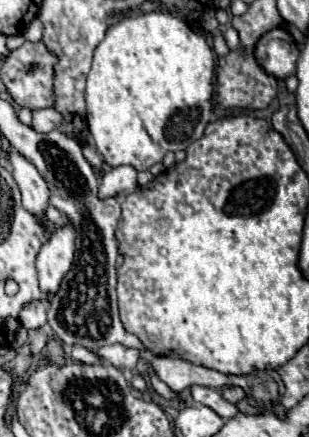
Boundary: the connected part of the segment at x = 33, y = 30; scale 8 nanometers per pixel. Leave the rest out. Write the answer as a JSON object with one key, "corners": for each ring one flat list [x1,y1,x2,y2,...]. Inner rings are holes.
{"corners":[[34,19,34,21,28,25,28,29,24,31,24,37,26,37,28,41,40,41,40,39,42,39,42,23,40,23,40,19]]}

